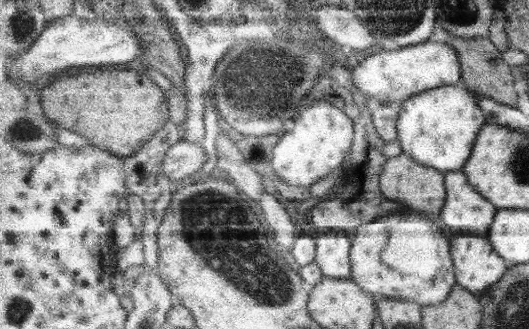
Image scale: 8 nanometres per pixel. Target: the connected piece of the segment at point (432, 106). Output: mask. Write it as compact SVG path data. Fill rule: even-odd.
M465 85L440 86L405 99L399 106L397 129L403 154L448 173L463 170L472 158L480 131L488 125L478 94Z

